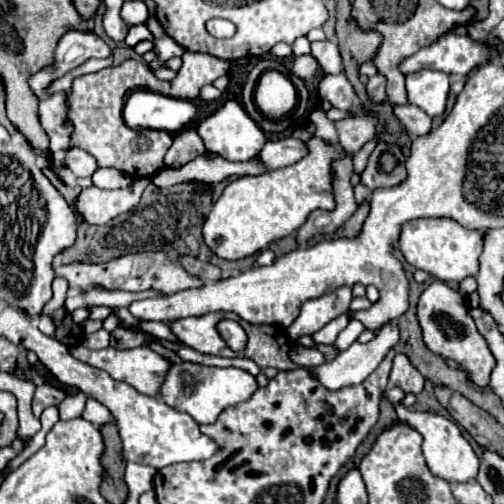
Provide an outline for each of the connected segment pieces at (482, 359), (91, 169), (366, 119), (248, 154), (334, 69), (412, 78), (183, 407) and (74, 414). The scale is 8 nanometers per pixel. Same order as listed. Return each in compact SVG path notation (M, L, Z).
M432 282L418 300L418 322L424 332L424 342L434 354L440 354L442 358L452 358L454 362L458 362L460 368L466 372L468 380L474 382L476 388L488 386L490 372L494 368L494 356L486 340L478 332L472 316L468 314L464 298L456 290L452 290L444 282Z
M70 148L66 152L64 164L78 176L78 178L90 178L96 170L98 170L98 162L94 160L94 156L90 156L88 152L82 152L80 148Z
M354 114L352 118L344 118L336 122L340 134L340 148L344 148L350 156L362 150L362 146L376 136L376 116L370 114Z
M236 100L226 102L212 116L204 118L198 124L198 134L204 142L206 152L218 154L220 158L224 158L228 162L250 162L254 158L258 158L262 146L266 144L266 138L264 138L264 132L260 130L260 126L244 112L244 108Z
M324 40L324 42L312 42L312 56L316 58L318 66L322 68L322 72L326 76L344 72L336 40L330 40L330 42L328 40Z
M418 70L406 76L408 102L422 108L428 116L442 116L450 92L450 80L444 72Z
M174 364L162 384L160 398L174 410L188 412L198 424L214 424L220 412L228 406L248 400L258 390L256 378L240 368L214 368L202 364Z
M78 392L78 394L73 396L67 396L62 411L59 411L59 418L66 421L82 416L84 402L86 402L86 396L82 392Z

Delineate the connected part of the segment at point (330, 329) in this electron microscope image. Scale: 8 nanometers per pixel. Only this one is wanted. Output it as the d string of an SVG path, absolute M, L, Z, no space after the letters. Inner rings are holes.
M342 314L342 316L338 316L338 318L330 320L330 322L328 322L328 324L324 326L324 328L320 328L318 332L314 332L312 340L314 340L316 344L320 344L320 342L326 342L326 344L332 344L332 342L336 340L338 332L340 332L340 330L344 330L348 322L350 322L350 316L348 316L348 314Z

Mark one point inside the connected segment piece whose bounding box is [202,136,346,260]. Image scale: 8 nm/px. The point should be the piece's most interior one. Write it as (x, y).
(254, 210)

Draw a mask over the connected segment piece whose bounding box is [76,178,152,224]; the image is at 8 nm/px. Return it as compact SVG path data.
M138 178L132 186L122 190L102 190L102 188L88 188L78 196L78 212L84 216L88 224L106 224L118 214L124 214L140 202L142 192L146 186L152 184L150 178Z

